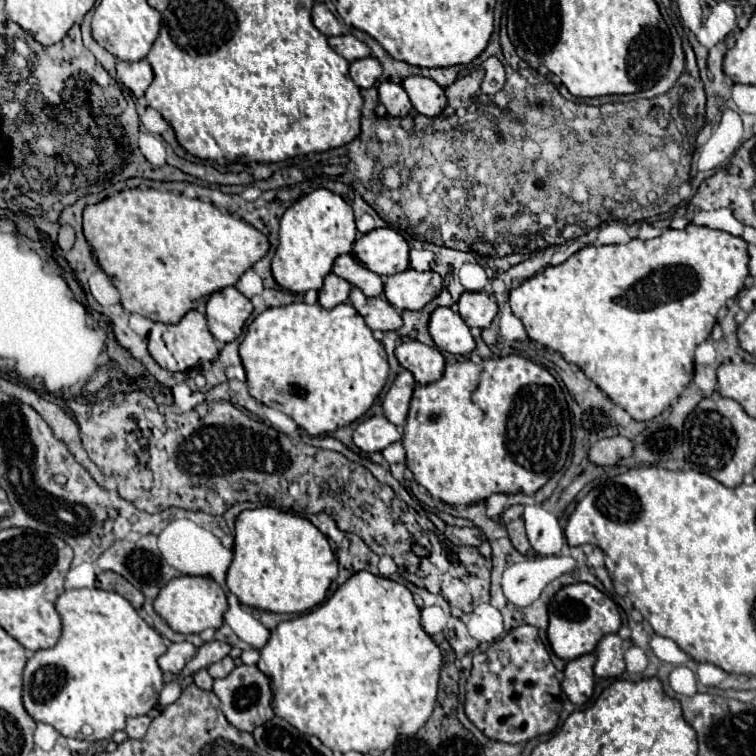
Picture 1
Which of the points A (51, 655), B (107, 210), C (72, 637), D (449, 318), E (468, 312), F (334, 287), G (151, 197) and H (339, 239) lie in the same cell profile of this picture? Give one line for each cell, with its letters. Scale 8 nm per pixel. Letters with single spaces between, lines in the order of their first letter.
A C
B G
D
E
F
H

